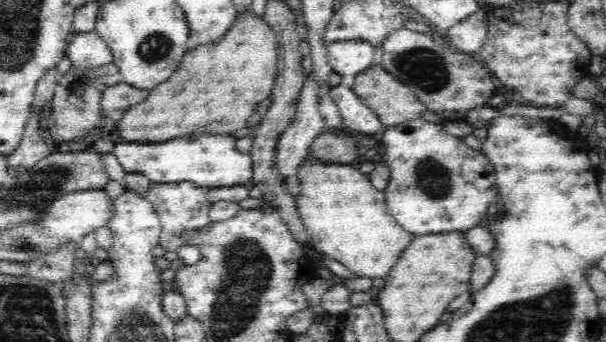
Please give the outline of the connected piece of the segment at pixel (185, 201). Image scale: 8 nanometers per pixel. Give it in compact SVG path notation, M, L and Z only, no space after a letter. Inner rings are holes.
M150 182L146 199L153 205L160 222L160 235L157 245L163 248L164 252L171 252L181 248L179 234L187 229L205 228L209 224L208 212L212 206L207 197L207 189L199 188L192 182Z

